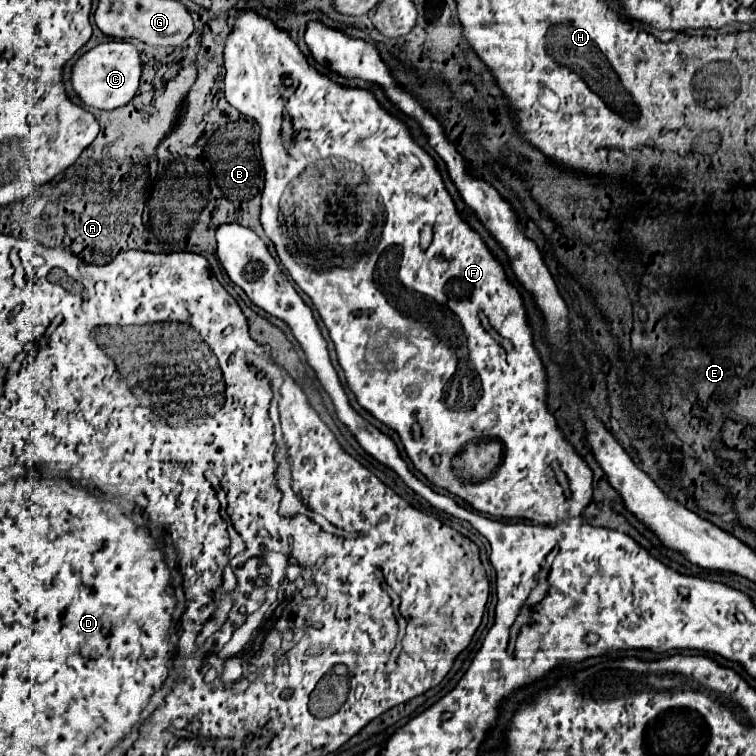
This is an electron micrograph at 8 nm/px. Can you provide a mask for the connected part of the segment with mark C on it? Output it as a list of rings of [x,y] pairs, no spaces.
[[[110,40],[103,42],[83,54],[71,70],[71,82],[77,96],[93,108],[113,110],[127,104],[137,88],[141,78],[141,60],[139,52],[127,40]]]

